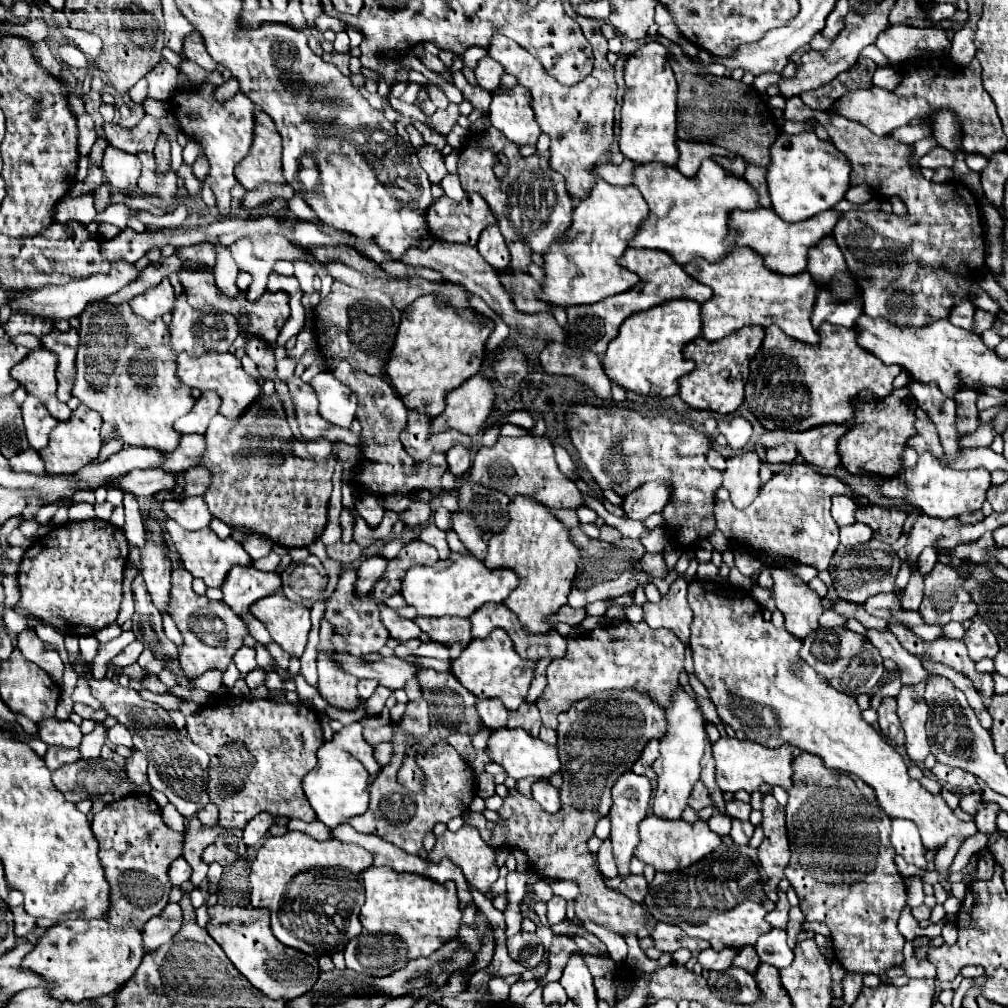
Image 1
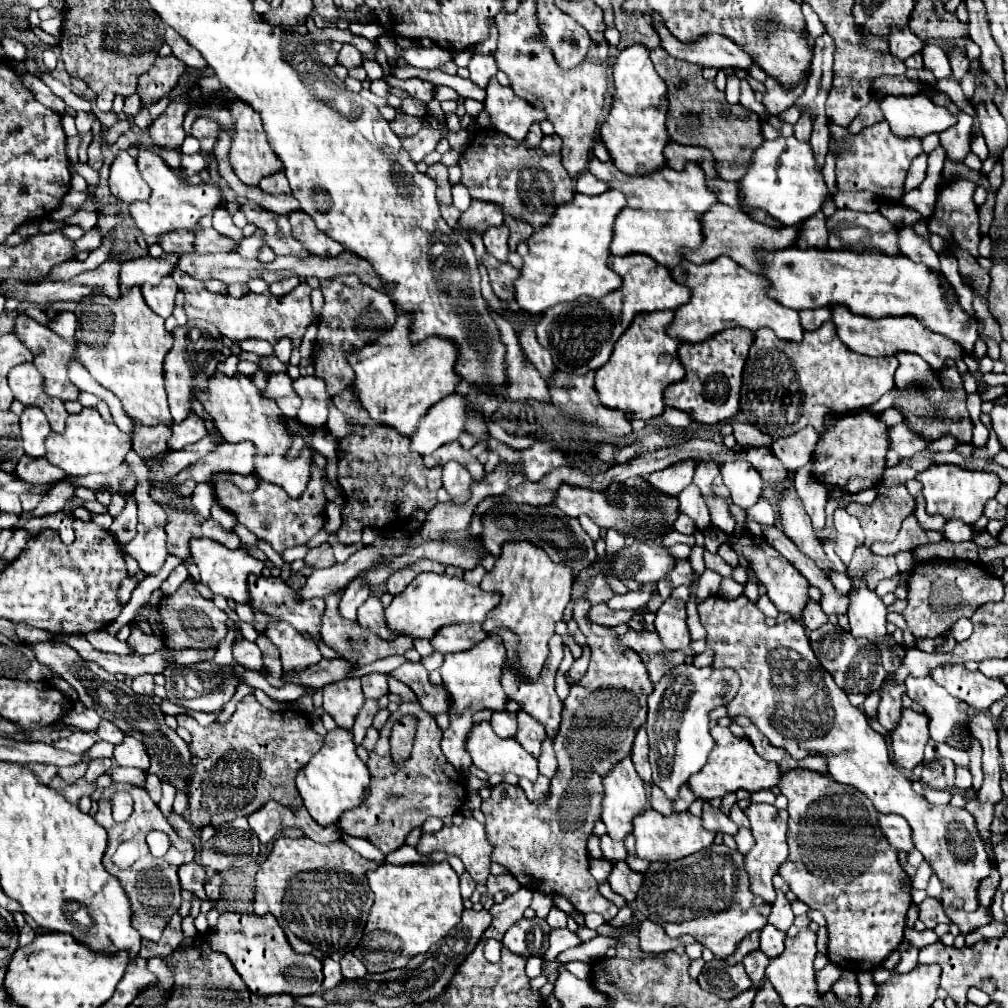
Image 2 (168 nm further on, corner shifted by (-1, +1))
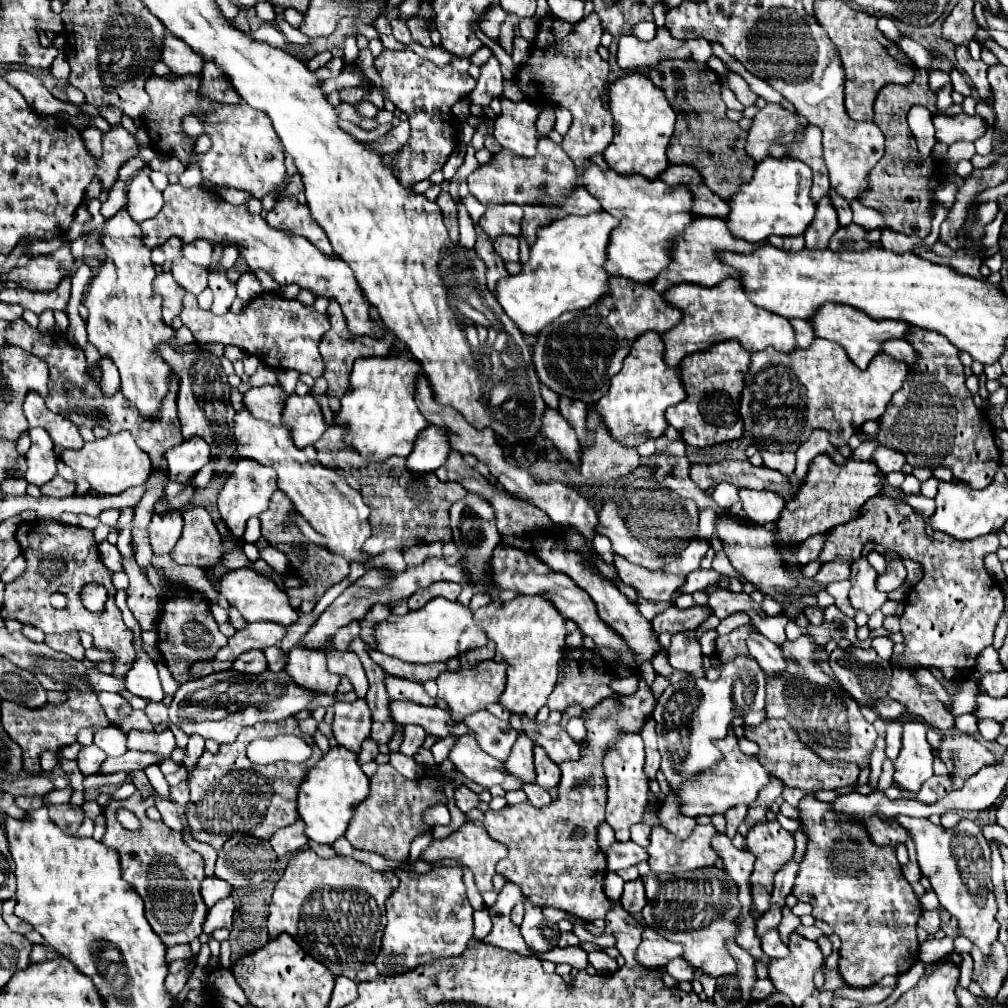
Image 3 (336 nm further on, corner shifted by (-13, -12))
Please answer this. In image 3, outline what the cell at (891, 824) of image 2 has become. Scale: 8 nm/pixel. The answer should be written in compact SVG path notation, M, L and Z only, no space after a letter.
M868 817L866 821L868 833L876 845L892 845L896 847L898 843L906 843L908 831L900 827L896 821L882 821L880 817Z

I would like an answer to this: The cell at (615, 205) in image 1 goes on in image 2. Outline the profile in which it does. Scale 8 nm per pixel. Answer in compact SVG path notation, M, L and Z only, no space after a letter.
M606 190L598 196L574 194L568 204L560 204L554 216L528 238L530 252L524 256L520 278L514 282L514 298L522 312L542 314L554 304L572 302L578 296L600 298L620 286L620 276L608 268L608 244L612 242L612 224L624 208L624 194Z

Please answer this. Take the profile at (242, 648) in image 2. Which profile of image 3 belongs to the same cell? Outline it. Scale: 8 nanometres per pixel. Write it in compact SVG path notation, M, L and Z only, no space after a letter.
M252 649L252 651L242 653L234 661L234 667L232 669L238 671L238 673L252 673L252 675L256 675L256 673L264 673L264 669L268 669L268 667L266 667L264 653L258 651L258 649Z

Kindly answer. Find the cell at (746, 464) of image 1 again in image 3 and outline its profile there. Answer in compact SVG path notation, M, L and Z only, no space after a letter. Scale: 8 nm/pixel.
M740 489L740 501L744 505L744 513L758 525L766 525L770 521L778 521L780 509L784 509L784 499L772 491L752 491Z

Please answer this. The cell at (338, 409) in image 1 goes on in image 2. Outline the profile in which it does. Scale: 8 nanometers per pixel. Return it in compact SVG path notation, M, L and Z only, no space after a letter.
M300 376L298 380L294 380L292 386L294 386L294 392L302 398L302 406L298 410L296 420L300 420L300 424L312 426L312 428L326 424L330 396L326 394L324 380L316 378L316 376L310 376L310 378Z

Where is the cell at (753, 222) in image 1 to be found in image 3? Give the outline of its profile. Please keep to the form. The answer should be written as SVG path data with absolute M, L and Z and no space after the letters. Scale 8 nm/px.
M700 217L684 231L682 237L676 239L676 245L674 245L674 251L672 251L672 265L668 269L664 269L664 273L660 273L660 277L656 277L652 281L652 285L654 285L654 289L658 293L664 293L666 289L670 289L672 285L678 285L678 283L692 283L694 281L696 285L712 287L712 285L716 285L724 277L734 277L734 279L742 281L742 273L738 269L732 269L730 265L722 263L718 253L720 251L750 253L754 249L760 249L762 245L764 245L764 241L760 245L748 245L748 241L740 241L740 239L732 237L732 233L728 233L726 219Z

